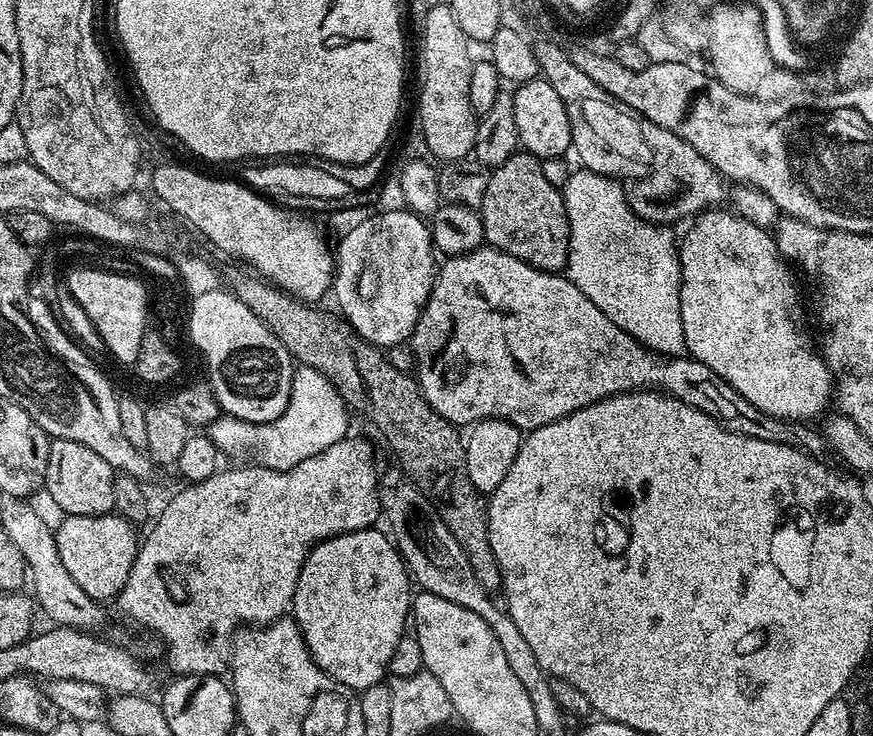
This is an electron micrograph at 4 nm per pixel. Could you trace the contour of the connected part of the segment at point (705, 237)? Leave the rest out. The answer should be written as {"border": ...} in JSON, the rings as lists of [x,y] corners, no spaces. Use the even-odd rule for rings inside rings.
{"border":[[[727,210],[701,212],[678,244],[682,334],[687,355],[710,366],[718,378],[734,386],[758,410],[779,420],[812,422],[815,416],[823,417],[829,411],[834,400],[834,381],[828,363],[817,345],[812,345],[793,269],[779,255],[775,237],[767,229]]]}

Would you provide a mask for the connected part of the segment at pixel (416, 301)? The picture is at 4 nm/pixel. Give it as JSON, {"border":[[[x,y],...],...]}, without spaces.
{"border":[[[397,206],[393,212],[376,212],[360,220],[340,240],[334,252],[331,295],[336,295],[339,315],[347,320],[353,333],[381,350],[411,341],[418,318],[432,293],[438,271],[438,256],[432,247],[432,230],[425,217]]]}

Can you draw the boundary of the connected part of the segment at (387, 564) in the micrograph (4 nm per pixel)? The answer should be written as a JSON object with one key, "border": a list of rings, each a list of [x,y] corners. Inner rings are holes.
{"border":[[[373,526],[354,530],[316,545],[298,574],[298,586],[290,609],[291,619],[300,627],[316,665],[330,674],[330,678],[353,690],[373,688],[379,680],[388,676],[388,663],[394,655],[394,646],[398,646],[406,634],[414,595],[414,584],[399,550],[378,529]]]}

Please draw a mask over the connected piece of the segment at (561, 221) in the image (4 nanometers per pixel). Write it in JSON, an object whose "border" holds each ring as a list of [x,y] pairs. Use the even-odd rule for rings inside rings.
{"border":[[[518,150],[506,162],[491,169],[486,194],[479,206],[484,239],[491,247],[502,250],[543,272],[563,273],[568,267],[568,215],[561,189],[550,186],[542,174],[542,166],[529,152]]]}

